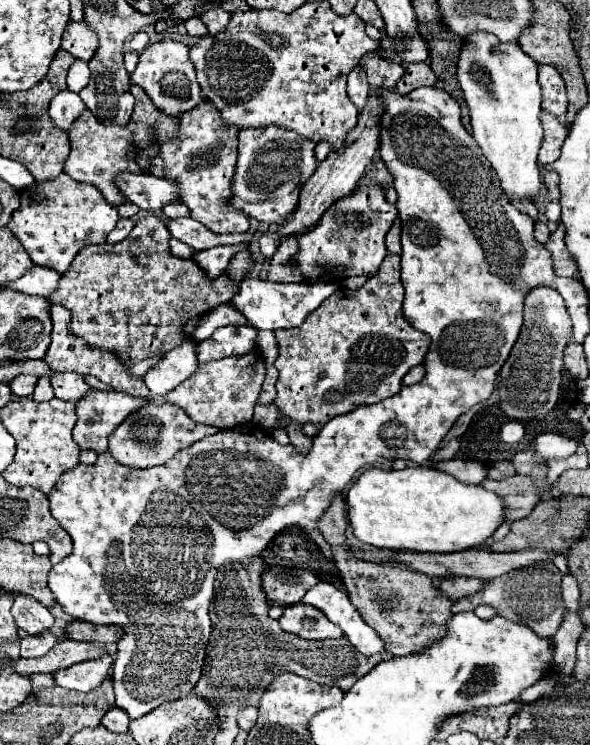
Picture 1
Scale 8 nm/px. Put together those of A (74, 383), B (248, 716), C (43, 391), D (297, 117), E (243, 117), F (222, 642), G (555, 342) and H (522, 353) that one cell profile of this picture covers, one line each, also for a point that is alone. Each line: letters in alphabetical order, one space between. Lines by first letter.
A
B
C
D E
F
G H

